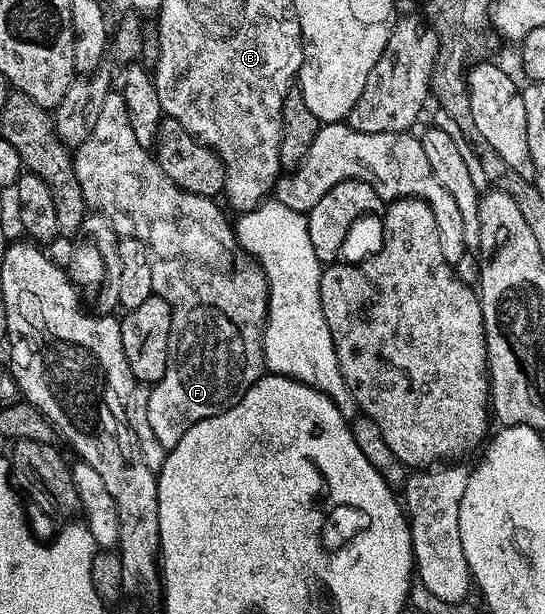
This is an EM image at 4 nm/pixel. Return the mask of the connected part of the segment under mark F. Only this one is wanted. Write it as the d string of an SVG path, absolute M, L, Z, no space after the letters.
M112 90L106 95L96 127L83 144L73 149L72 155L87 205L108 218L119 237L136 238L146 244L152 257L154 295L164 298L172 310L168 366L164 378L149 389L148 398L148 426L152 426L160 446L172 449L196 422L231 408L264 375L262 330L266 326L266 307L270 301L266 275L258 261L239 246L234 224L226 221L219 201L176 186L176 182L160 170L151 149L140 146L132 131L132 122L128 122L128 106L124 106L121 91Z

